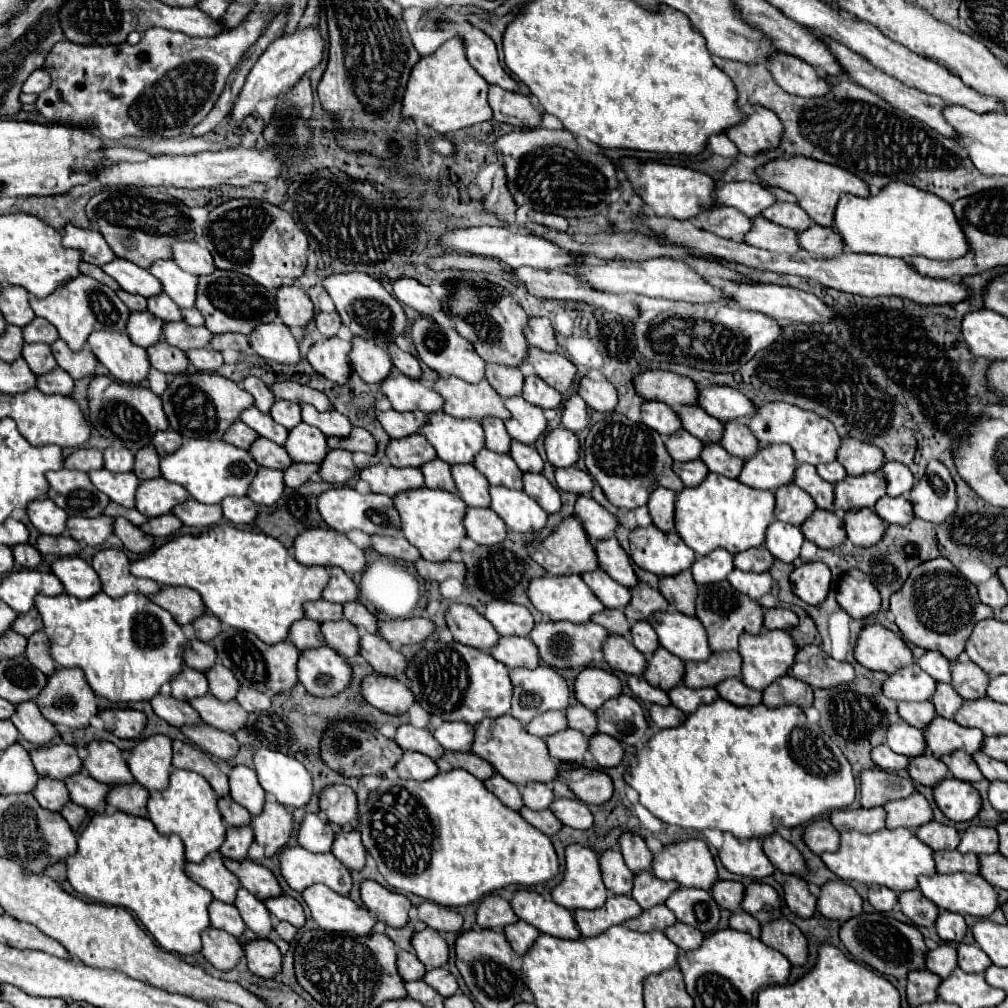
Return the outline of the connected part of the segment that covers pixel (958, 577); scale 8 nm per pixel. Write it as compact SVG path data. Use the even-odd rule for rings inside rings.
M935 558L917 566L903 588L891 596L891 612L895 614L895 624L909 642L925 650L937 650L949 660L955 660L965 650L965 642L977 622L995 616L993 608L977 598L977 586L945 558Z

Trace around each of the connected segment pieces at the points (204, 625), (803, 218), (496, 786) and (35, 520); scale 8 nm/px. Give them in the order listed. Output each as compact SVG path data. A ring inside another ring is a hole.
M205 614L201 618L197 618L197 622L193 622L195 626L195 636L201 640L201 642L211 642L219 632L221 632L221 622L219 618L215 618L213 614Z
M775 202L773 206L769 206L769 210L761 212L767 220L781 224L785 228L791 230L805 230L811 226L811 218L807 216L807 212L797 204L797 202Z
M495 774L493 778L485 780L485 786L487 790L491 790L507 808L519 812L523 808L523 798L521 798L521 792L517 790L515 784L511 784L509 780L505 780L501 774Z
M43 498L43 500L35 500L33 504L27 506L29 512L29 520L31 524L47 536L61 536L65 532L65 522L67 522L67 514L65 510L61 510L59 506L55 506L55 502L51 498Z

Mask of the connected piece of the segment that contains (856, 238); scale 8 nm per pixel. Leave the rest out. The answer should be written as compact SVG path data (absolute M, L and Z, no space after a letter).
M889 182L889 186L867 198L843 194L835 208L833 228L841 234L841 242L845 242L845 248L851 252L955 260L969 248L951 206L939 196L905 182Z

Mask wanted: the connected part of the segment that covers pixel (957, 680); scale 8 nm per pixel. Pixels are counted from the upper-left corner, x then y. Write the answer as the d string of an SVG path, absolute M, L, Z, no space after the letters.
M955 662L953 664L953 688L965 700L983 698L989 684L989 676L973 662Z

